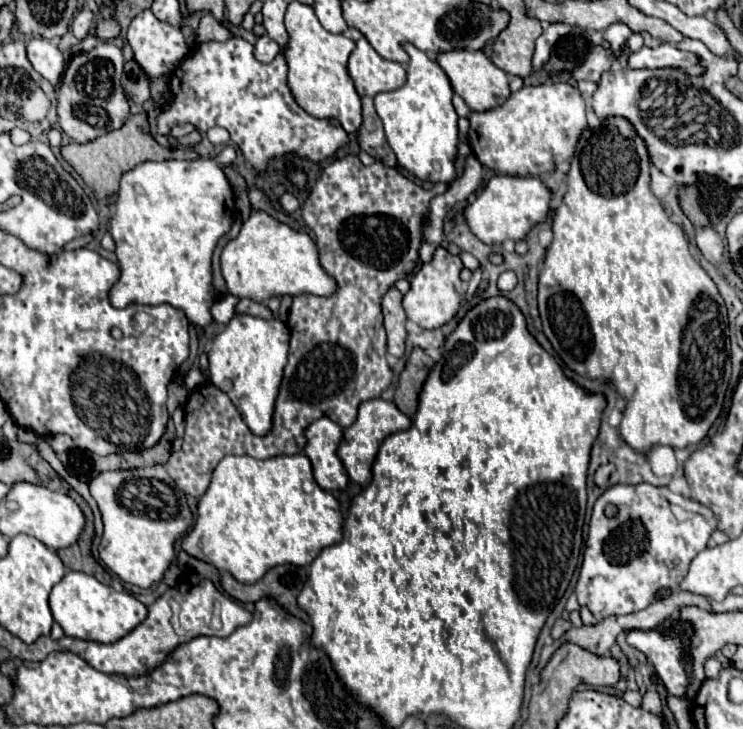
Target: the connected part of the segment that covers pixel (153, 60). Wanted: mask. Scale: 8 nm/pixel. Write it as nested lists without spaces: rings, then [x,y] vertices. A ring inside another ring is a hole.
[[[144,10],[142,14],[138,14],[132,20],[132,24],[128,28],[128,42],[134,50],[134,60],[144,68],[144,72],[150,78],[172,72],[178,66],[178,62],[188,54],[188,46],[184,42],[182,30],[176,26],[170,26],[166,22],[160,22],[150,10]]]

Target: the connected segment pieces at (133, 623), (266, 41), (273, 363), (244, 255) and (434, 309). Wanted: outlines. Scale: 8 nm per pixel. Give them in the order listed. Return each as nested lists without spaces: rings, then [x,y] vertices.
[[[68,570],[66,576],[52,588],[48,602],[54,620],[62,626],[66,636],[94,640],[102,644],[110,644],[124,638],[124,634],[132,632],[148,614],[148,608],[132,594],[116,592],[114,588],[98,582],[94,576],[74,570]]]
[[[260,36],[254,46],[254,56],[260,62],[272,62],[274,56],[278,54],[278,50],[280,50],[278,44],[270,36]]]
[[[246,314],[234,316],[224,332],[220,332],[212,342],[212,350],[208,354],[210,382],[228,394],[246,426],[256,436],[264,436],[272,430],[274,402],[286,366],[288,342],[290,332],[286,324],[280,320],[264,320]]]
[[[254,210],[242,224],[236,240],[228,242],[220,256],[226,288],[236,298],[252,298],[266,302],[272,296],[312,294],[326,298],[336,292],[336,280],[322,268],[316,242],[306,234],[274,220],[264,210]]]
[[[440,246],[434,254],[434,260],[428,264],[422,264],[420,270],[414,272],[410,278],[410,284],[412,284],[410,292],[404,294],[404,310],[408,314],[408,320],[416,322],[426,330],[434,330],[448,324],[456,316],[456,312],[460,310],[466,298],[466,292],[460,280],[462,268],[464,268],[462,260],[458,256],[452,256],[448,250]]]

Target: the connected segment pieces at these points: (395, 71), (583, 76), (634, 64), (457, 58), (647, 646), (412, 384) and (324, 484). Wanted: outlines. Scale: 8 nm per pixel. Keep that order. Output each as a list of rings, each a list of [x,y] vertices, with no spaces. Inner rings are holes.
[[[366,38],[356,42],[356,50],[350,54],[348,70],[360,96],[392,92],[406,82],[404,66],[382,58]]]
[[[594,46],[586,58],[586,62],[574,70],[574,78],[576,80],[592,80],[592,82],[600,82],[600,76],[620,58],[620,54],[626,50],[626,46],[622,46],[618,52],[614,52],[612,48],[604,48],[604,46]]]
[[[662,44],[658,48],[648,48],[644,46],[642,50],[630,54],[628,58],[628,66],[630,68],[680,68],[684,70],[688,76],[700,76],[704,74],[704,68],[698,62],[698,56],[694,56],[692,52],[684,52],[678,50],[672,44]]]
[[[454,50],[454,52],[444,52],[444,54],[436,56],[436,60],[442,66],[442,70],[446,72],[446,76],[450,78],[454,92],[464,98],[466,106],[472,112],[486,112],[486,110],[492,110],[508,100],[508,96],[510,96],[508,76],[500,68],[496,68],[490,62],[490,58],[484,56],[484,52]]]
[[[674,626],[670,632],[658,632],[658,630],[630,630],[626,634],[626,642],[634,648],[638,648],[640,652],[646,654],[646,658],[654,664],[658,676],[662,678],[664,686],[668,688],[668,692],[672,696],[684,696],[684,690],[688,686],[688,674],[684,672],[684,666],[682,666],[682,628],[680,626]]]
[[[416,350],[410,356],[408,366],[404,368],[404,372],[400,374],[400,382],[396,388],[396,406],[406,414],[406,416],[414,416],[418,410],[418,394],[430,374],[430,368],[434,366],[434,360],[428,358],[422,350]]]
[[[320,418],[306,430],[306,450],[314,466],[314,478],[324,490],[344,490],[348,484],[346,468],[338,456],[338,444],[342,440],[342,428],[330,418]]]

